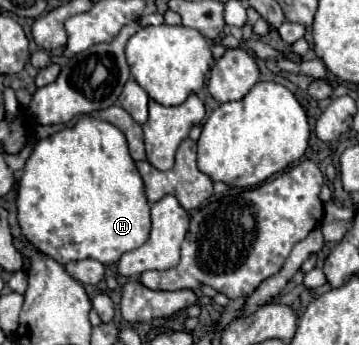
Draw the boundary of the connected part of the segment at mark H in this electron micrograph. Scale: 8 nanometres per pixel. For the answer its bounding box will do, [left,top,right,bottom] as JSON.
[17,117,149,265]

